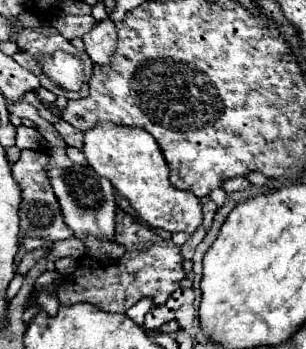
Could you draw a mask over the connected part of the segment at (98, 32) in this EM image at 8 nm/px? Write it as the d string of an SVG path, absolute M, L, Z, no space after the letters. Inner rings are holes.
M104 19L92 31L88 31L82 37L82 41L86 45L86 53L90 55L94 63L108 65L108 61L112 59L112 53L116 51L118 33L116 33L114 23L110 19Z

